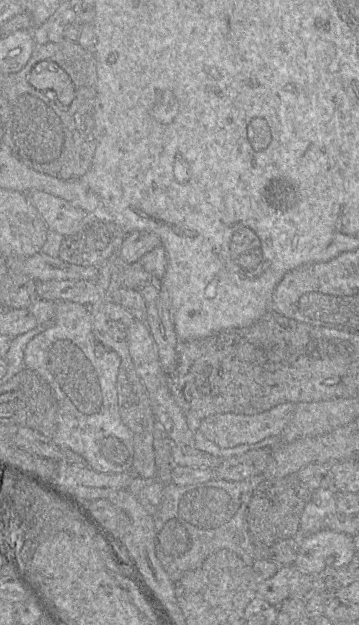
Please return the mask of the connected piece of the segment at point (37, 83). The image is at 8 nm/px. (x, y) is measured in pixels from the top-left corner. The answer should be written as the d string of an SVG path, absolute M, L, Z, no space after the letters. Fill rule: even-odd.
M41 61L30 76L34 88L56 104L68 106L74 99L74 86L69 75L52 61Z

